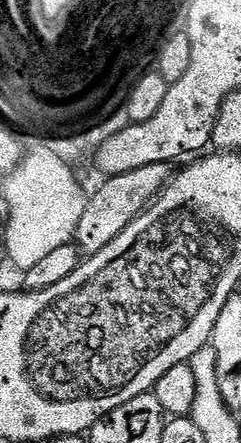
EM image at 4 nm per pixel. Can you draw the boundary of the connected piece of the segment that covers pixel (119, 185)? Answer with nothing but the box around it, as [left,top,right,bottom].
[74,164,173,257]

